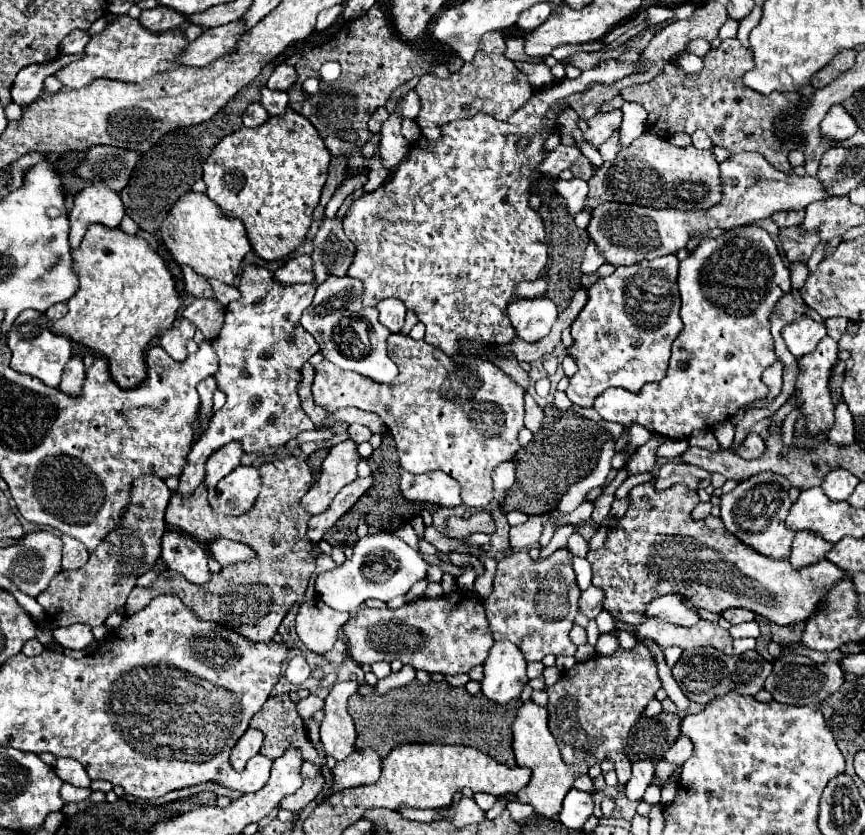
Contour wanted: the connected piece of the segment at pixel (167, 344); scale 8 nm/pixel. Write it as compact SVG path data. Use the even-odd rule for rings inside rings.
M179 319L173 329L161 333L161 347L175 359L183 361L187 357L187 343L193 339L195 327L187 319Z

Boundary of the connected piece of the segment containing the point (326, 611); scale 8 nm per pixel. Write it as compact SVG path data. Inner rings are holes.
M319 599L303 601L296 616L296 632L303 645L313 653L325 653L333 649L341 625L349 619L349 613L331 609Z

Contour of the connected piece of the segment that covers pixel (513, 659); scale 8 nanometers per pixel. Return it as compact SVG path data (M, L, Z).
M495 641L495 645L489 649L487 661L483 661L483 681L481 681L481 693L495 701L495 703L509 703L511 699L517 699L521 695L523 685L529 681L525 673L527 661L523 661L523 653L511 643L511 641Z

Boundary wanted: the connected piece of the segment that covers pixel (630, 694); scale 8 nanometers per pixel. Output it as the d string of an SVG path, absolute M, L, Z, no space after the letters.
M641 643L629 651L619 649L609 657L595 655L563 673L559 683L547 687L549 731L559 745L563 761L569 765L585 761L591 767L609 759L615 763L617 779L623 779L625 785L631 775L631 763L623 753L629 729L635 725L635 721L639 721L641 711L653 699L653 693L659 687L661 681L653 655Z

